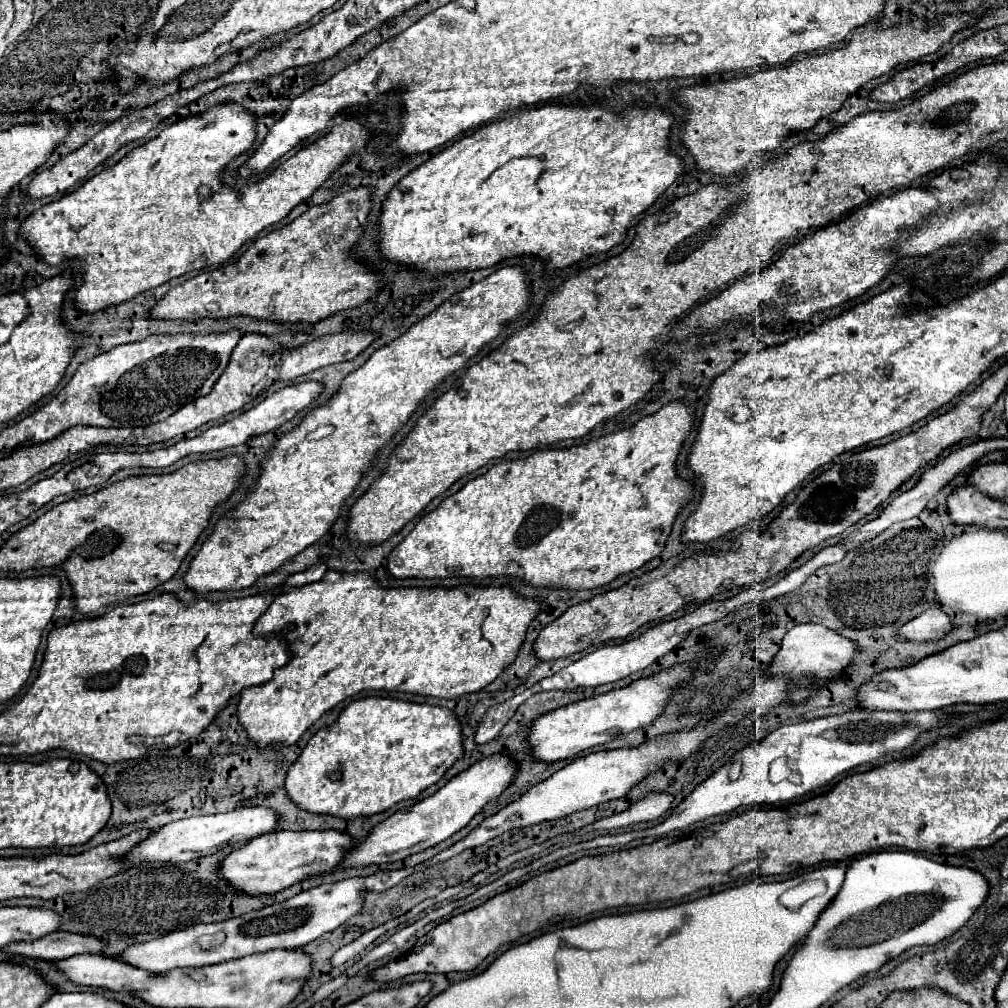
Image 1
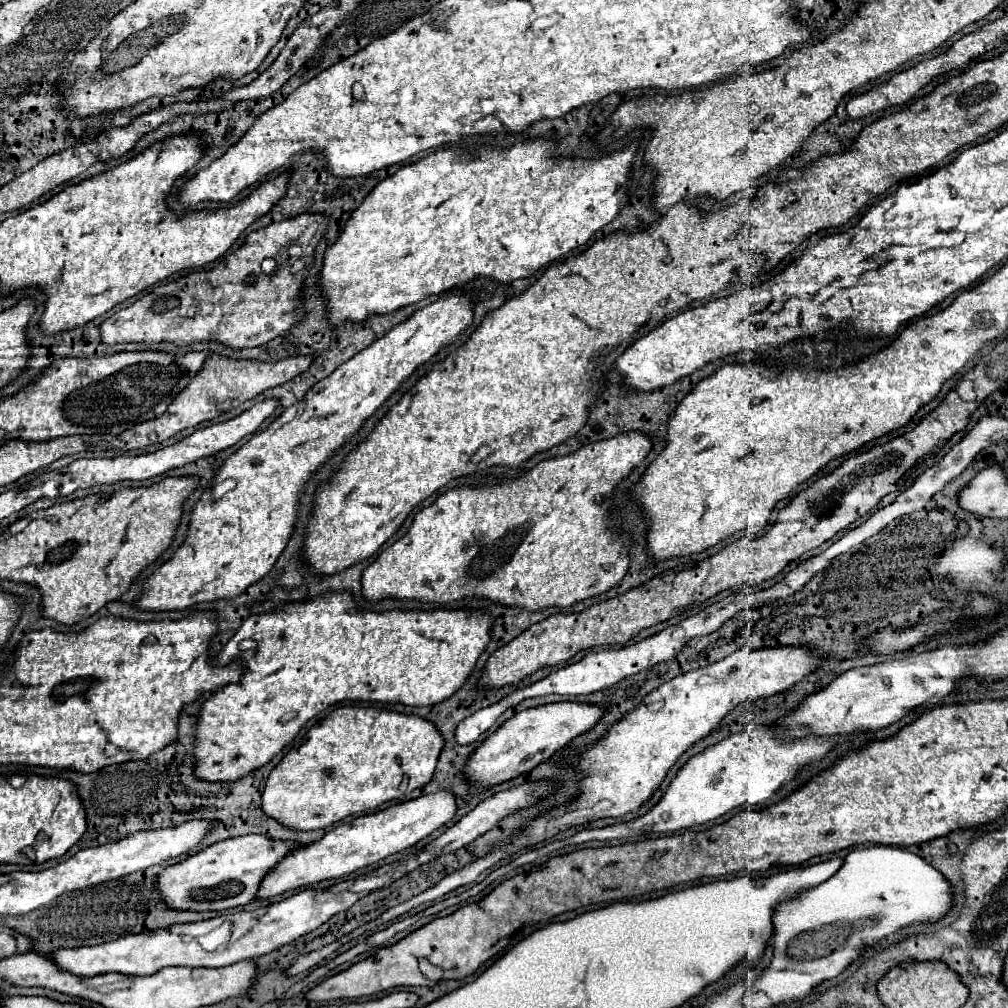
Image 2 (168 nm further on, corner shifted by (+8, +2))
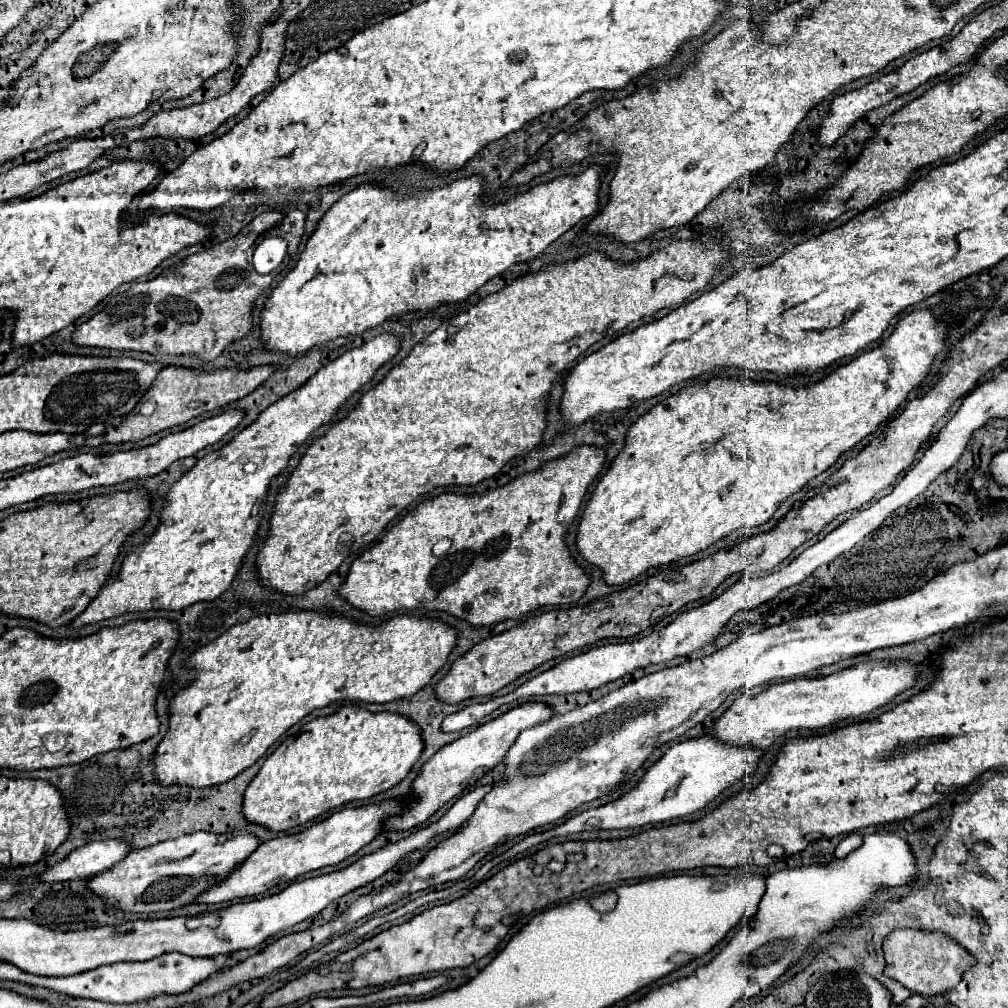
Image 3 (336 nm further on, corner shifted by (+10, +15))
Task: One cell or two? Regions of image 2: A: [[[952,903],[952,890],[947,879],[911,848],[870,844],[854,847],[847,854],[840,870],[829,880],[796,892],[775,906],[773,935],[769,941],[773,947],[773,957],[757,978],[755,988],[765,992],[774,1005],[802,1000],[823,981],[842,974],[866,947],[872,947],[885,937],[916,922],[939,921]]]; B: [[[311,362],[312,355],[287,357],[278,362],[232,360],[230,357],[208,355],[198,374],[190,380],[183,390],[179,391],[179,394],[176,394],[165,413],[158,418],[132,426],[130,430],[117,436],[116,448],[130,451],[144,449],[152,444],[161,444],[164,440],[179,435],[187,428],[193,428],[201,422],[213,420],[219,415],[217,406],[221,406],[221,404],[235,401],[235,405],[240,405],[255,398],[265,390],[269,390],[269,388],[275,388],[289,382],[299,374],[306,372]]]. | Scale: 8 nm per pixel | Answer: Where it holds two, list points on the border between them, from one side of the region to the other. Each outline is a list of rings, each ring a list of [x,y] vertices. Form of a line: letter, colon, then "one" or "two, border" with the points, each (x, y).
A: one
B: one

